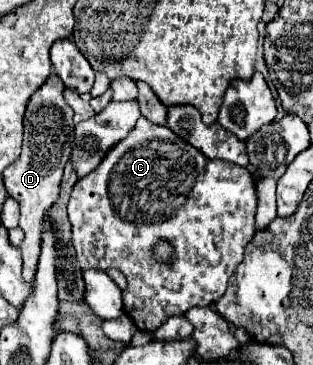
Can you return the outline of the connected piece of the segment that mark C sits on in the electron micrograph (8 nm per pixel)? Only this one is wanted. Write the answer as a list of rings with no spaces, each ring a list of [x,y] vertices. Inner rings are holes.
[[[140,117],[128,137],[104,155],[100,167],[76,181],[68,201],[72,245],[82,271],[108,271],[108,267],[114,267],[124,273],[128,279],[124,291],[126,315],[138,329],[154,331],[168,317],[182,315],[192,307],[208,307],[224,295],[230,277],[244,259],[246,243],[256,233],[256,203],[258,195],[254,179],[244,167],[220,159],[208,159],[168,127]],[[158,239],[168,239],[174,245],[174,263],[162,265],[154,261],[152,247]]]

